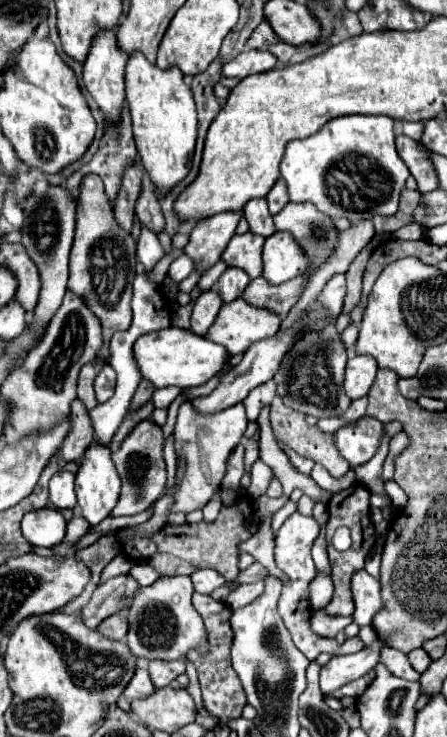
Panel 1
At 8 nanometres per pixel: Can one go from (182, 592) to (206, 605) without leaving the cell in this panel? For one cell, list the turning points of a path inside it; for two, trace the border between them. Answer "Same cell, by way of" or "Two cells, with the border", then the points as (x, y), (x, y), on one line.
Two cells, with the border (185, 659), (189, 651), (199, 651), (200, 654), (206, 655), (210, 649), (204, 619), (194, 608), (193, 603), (191, 603), (193, 593), (195, 593)

